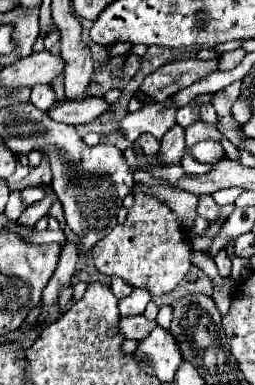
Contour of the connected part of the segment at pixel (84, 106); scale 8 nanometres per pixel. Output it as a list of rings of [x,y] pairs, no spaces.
[[[91,97],[87,101],[63,101],[57,107],[51,107],[47,115],[59,123],[89,123],[97,119],[103,111],[107,111],[109,103],[103,97]]]

